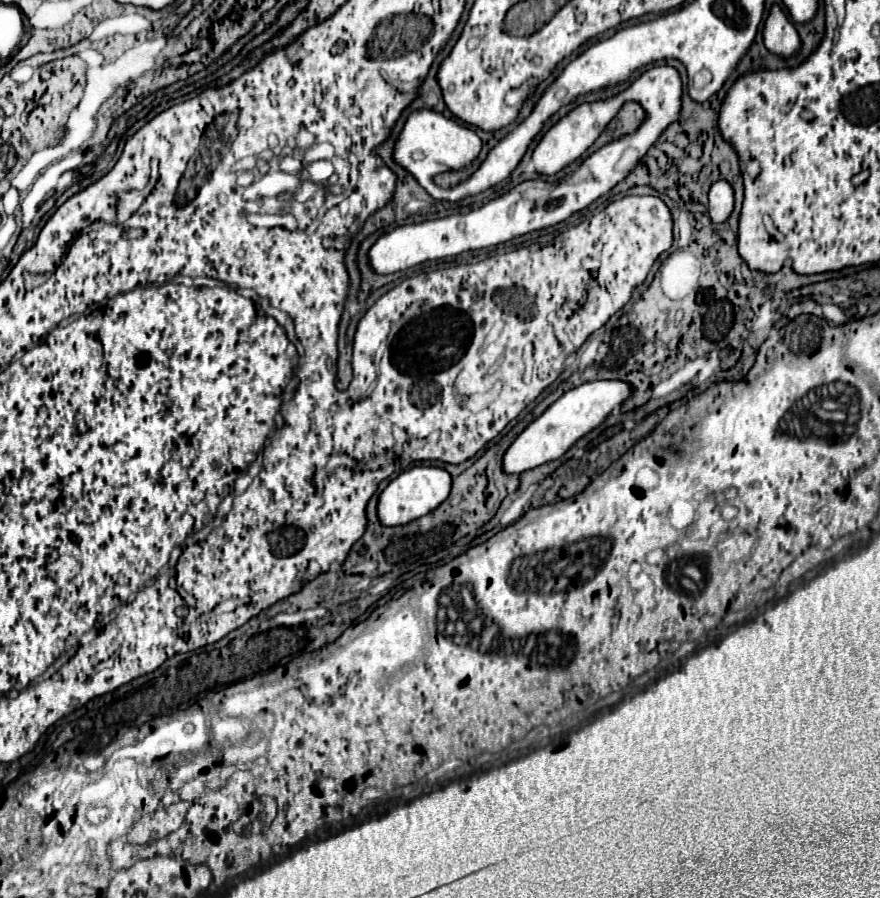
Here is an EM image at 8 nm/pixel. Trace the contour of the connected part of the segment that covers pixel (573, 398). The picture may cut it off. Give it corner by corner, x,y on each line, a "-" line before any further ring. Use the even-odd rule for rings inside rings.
620,380
586,382
586,384
580,384
572,390
568,390
552,406
548,406
544,414
540,414
532,424
528,424
516,436
516,440
506,450
506,456
502,460
502,470
506,474
522,474
530,468
536,468
540,464
560,458
578,438
582,438
592,428
602,424
606,420
606,416
630,396
630,392
632,392
630,386

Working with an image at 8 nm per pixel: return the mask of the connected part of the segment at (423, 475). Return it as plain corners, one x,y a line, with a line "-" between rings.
412,466
400,472
390,484
382,490
378,498
378,520
382,526
400,526
408,524
428,512
432,512
438,504
442,504
450,494
452,478
446,470
434,466

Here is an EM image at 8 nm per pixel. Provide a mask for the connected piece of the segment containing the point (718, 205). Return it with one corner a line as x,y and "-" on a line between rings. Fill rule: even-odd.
718,180
708,194
708,210
710,210
710,218
712,222
724,222
732,208
734,208
734,192
732,186
724,180

